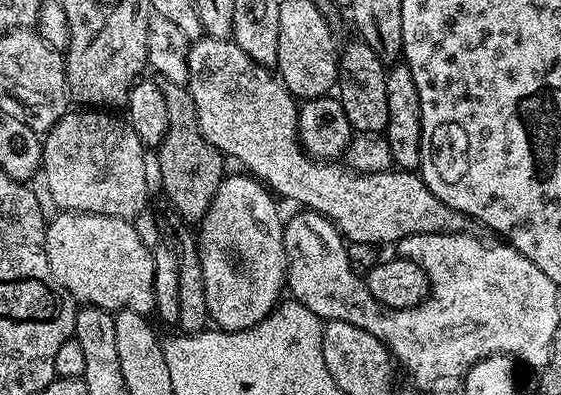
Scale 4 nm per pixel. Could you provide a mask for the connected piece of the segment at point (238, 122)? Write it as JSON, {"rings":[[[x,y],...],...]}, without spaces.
{"rings":[[[201,37],[191,41],[188,52],[188,89],[196,104],[200,132],[227,159],[235,158],[243,171],[257,178],[279,199],[299,202],[299,207],[322,214],[347,243],[359,242],[362,246],[382,246],[385,242],[397,244],[404,236],[417,234],[460,234],[471,229],[471,219],[448,208],[424,184],[417,173],[391,168],[375,174],[358,174],[334,160],[319,160],[302,149],[298,140],[299,103],[286,91],[281,78],[267,67],[256,64],[248,52],[241,50],[230,38]]]}

